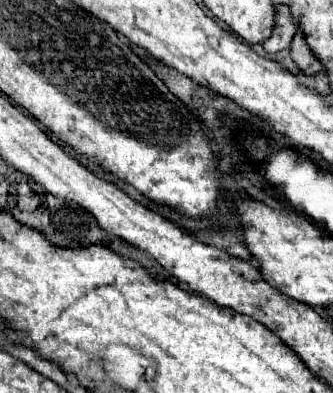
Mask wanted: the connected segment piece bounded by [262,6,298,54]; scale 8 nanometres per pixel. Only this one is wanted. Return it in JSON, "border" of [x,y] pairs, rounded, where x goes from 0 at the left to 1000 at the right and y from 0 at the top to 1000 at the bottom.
{"border":[[[829,15],[829,66],[817,76],[817,92],[787,112],[805,137],[829,137],[841,127],[859,127],[877,107],[877,92],[889,87],[895,61],[865,31],[865,15]]]}

